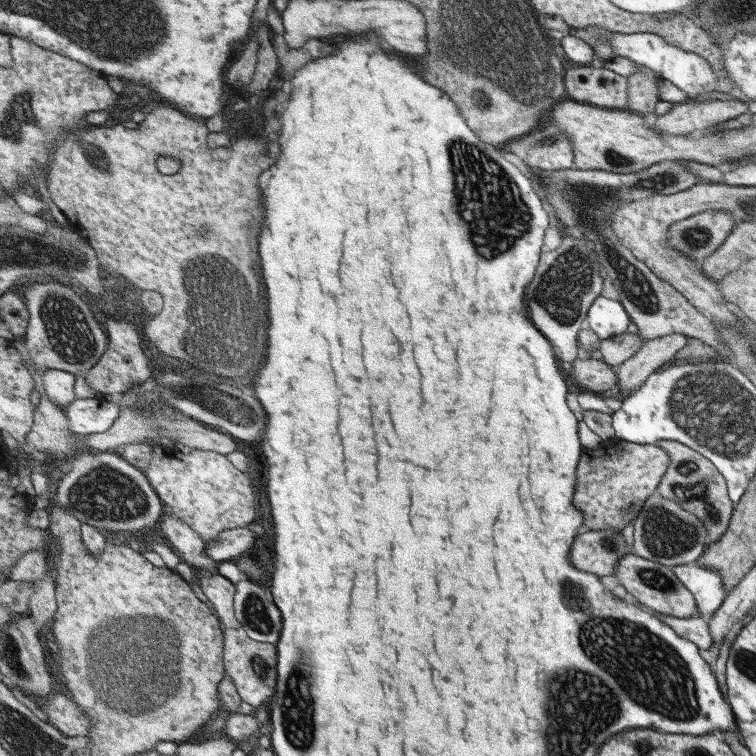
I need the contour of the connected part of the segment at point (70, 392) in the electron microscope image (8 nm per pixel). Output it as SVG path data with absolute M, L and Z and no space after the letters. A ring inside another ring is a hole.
M47 370L40 383L42 393L46 394L64 410L76 399L75 386L78 374L63 370Z

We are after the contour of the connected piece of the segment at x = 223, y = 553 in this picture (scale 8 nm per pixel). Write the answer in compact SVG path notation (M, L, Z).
M247 526L227 528L215 540L207 541L205 553L213 562L234 561L251 548L255 536Z

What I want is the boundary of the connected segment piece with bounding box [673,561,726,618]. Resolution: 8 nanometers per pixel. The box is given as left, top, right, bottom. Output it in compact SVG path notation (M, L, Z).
M690 562L673 567L674 575L693 594L697 601L698 614L709 618L721 606L726 592L724 579L715 569L709 569L700 562Z

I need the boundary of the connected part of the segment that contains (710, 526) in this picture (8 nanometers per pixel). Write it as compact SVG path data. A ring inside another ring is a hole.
M662 440L657 444L670 455L670 464L658 484L657 495L677 503L679 507L699 517L706 527L708 542L715 542L725 532L734 510L722 474L702 453L695 452L687 445L672 440Z

